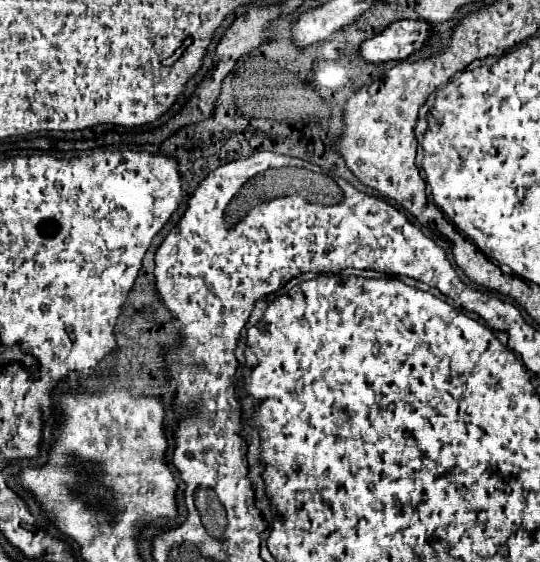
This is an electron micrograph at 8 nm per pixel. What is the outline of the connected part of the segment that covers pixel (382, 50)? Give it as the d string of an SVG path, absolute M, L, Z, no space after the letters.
M394 21L372 39L362 41L358 47L358 55L368 63L384 63L406 59L414 51L422 47L426 37L430 35L430 25L426 21Z

